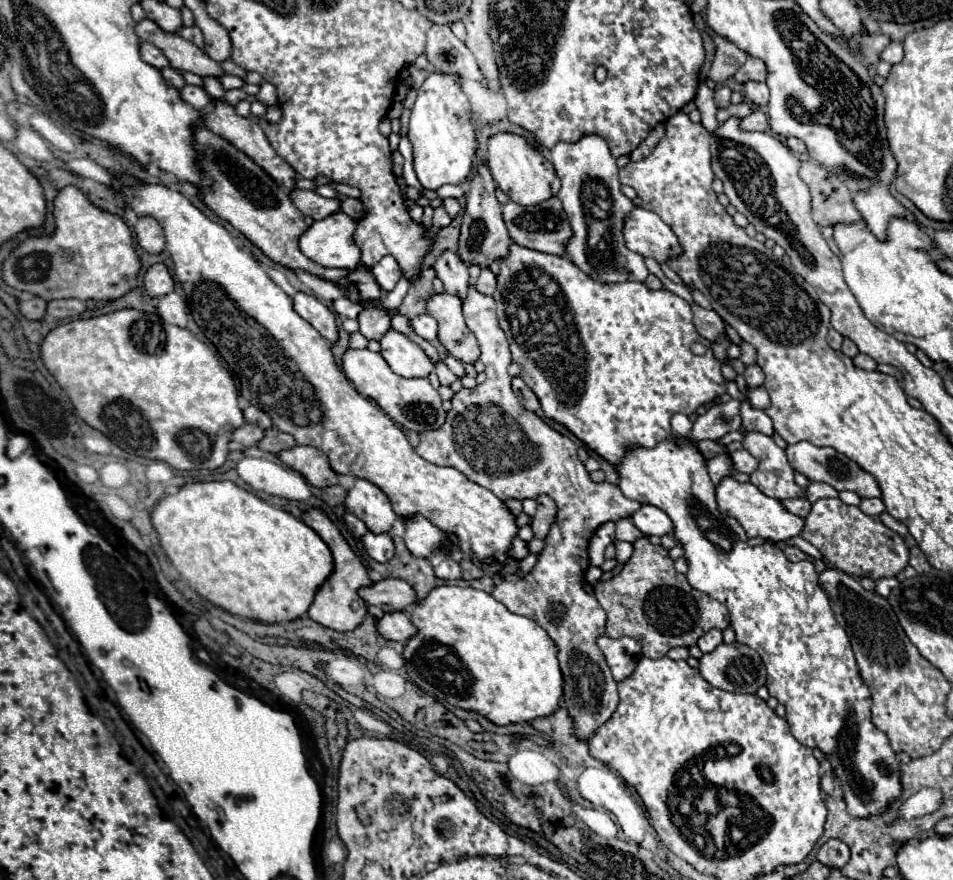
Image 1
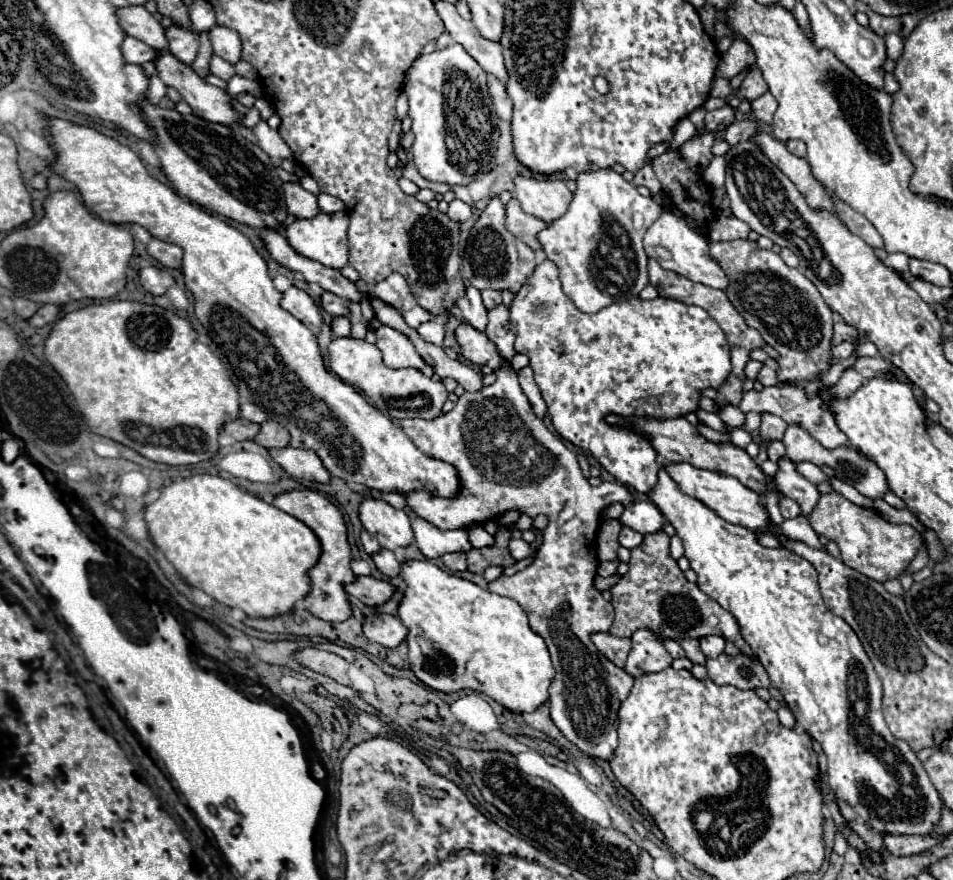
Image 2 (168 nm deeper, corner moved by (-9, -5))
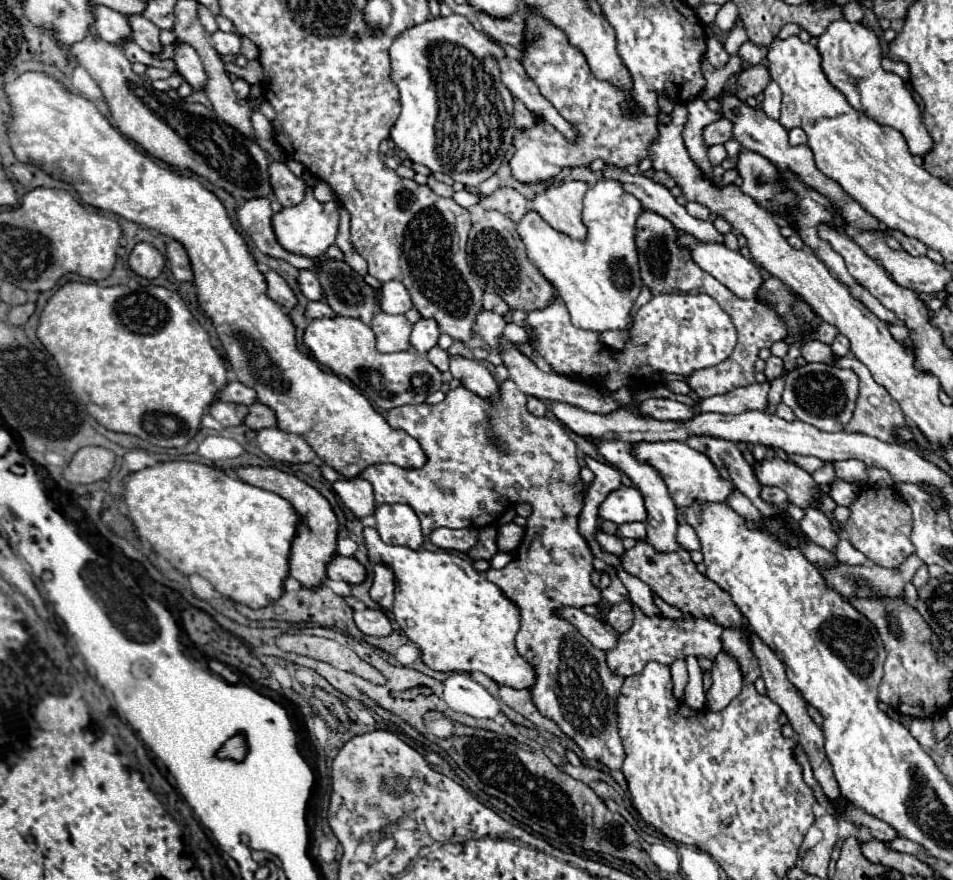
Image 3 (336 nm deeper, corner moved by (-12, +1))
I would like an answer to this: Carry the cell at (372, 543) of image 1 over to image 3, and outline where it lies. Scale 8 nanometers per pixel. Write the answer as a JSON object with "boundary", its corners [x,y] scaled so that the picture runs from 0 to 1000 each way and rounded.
{"boundary":[[[403,639],[392,641],[392,659],[388,668],[388,677],[392,684],[397,684],[403,691],[409,691],[413,684],[413,668],[416,668],[416,657],[411,643]]]}

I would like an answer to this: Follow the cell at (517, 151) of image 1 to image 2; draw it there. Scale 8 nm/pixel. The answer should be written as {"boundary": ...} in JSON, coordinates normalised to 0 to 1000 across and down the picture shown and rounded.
{"boundary":[[[542,200],[538,225],[547,230],[551,243],[557,243],[570,252],[580,252],[595,241],[601,227],[601,218],[591,205],[563,205]]]}

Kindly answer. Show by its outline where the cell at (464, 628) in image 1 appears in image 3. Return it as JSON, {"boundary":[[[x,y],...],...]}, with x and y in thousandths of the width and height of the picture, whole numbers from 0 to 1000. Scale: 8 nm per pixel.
{"boundary":[[[382,600],[382,614],[384,614],[384,623],[386,623],[386,632],[390,639],[405,639],[413,645],[413,652],[416,652],[416,693],[411,689],[411,698],[413,698],[413,705],[416,709],[420,711],[420,716],[428,723],[430,730],[434,730],[441,741],[443,741],[443,752],[458,761],[458,764],[487,764],[487,766],[493,766],[493,764],[499,764],[504,761],[506,766],[510,766],[512,770],[520,773],[523,777],[527,780],[537,780],[539,784],[548,784],[548,782],[558,782],[558,775],[562,775],[562,761],[558,761],[558,752],[554,752],[552,748],[546,748],[544,739],[541,739],[541,720],[546,716],[546,691],[541,689],[541,684],[533,684],[533,680],[529,680],[529,673],[510,659],[508,650],[502,650],[497,648],[497,643],[485,634],[481,634],[478,630],[474,627],[449,627],[449,625],[432,625],[428,620],[409,620],[409,618],[403,618],[399,607],[392,602],[392,600]]]}

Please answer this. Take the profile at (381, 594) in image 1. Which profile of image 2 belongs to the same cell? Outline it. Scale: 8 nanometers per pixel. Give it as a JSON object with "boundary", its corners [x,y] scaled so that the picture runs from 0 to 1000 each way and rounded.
{"boundary":[[[373,655],[373,659],[368,664],[362,664],[362,673],[368,680],[381,684],[383,689],[393,691],[412,675],[412,666],[408,661],[396,659],[391,655]]]}

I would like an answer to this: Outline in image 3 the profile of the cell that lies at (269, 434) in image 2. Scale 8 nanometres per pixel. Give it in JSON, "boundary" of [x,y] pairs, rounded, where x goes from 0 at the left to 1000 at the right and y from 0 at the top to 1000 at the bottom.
{"boundary":[[[273,457],[262,461],[262,470],[258,473],[256,482],[264,489],[277,489],[277,486],[290,486],[290,470],[285,470],[285,466]]]}

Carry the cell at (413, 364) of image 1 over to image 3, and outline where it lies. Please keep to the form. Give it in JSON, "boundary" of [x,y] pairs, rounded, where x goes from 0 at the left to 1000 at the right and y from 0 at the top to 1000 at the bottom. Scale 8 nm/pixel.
{"boundary":[[[399,355],[392,359],[388,373],[395,380],[395,395],[397,400],[426,400],[430,398],[430,380],[432,380],[432,366],[426,364],[426,359],[411,359],[405,355]]]}

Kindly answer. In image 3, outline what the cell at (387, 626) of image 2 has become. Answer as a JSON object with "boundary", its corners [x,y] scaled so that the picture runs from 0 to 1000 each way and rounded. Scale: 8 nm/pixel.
{"boundary":[[[384,691],[371,695],[371,707],[386,723],[409,723],[413,718],[409,702],[399,691]]]}

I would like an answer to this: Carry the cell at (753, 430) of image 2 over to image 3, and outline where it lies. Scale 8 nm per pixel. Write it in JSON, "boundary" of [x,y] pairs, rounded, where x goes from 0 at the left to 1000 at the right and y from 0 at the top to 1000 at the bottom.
{"boundary":[[[865,527],[863,532],[858,532],[852,543],[858,548],[858,550],[871,550],[875,543],[877,543],[877,534],[875,534],[875,527]]]}

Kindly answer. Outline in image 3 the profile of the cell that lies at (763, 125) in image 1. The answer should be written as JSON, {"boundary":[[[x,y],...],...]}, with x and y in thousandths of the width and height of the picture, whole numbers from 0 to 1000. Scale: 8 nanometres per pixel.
{"boundary":[[[756,134],[753,139],[741,143],[737,155],[741,155],[741,166],[760,164],[760,161],[764,161],[768,157],[768,139],[764,139],[762,134]]]}

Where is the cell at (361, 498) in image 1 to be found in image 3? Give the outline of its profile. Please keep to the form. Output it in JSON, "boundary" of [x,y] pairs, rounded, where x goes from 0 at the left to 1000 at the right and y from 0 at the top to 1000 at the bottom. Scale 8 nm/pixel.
{"boundary":[[[403,573],[395,575],[392,593],[399,611],[413,620],[428,620],[432,625],[443,623],[445,609],[441,591],[434,580],[424,573]]]}

